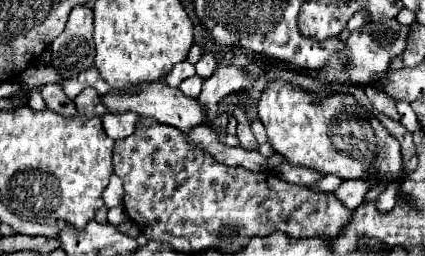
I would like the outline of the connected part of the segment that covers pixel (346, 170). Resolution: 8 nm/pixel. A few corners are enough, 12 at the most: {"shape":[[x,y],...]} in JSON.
{"shape":[[267,83],[271,147],[357,179],[403,169],[397,141],[351,93]]}

